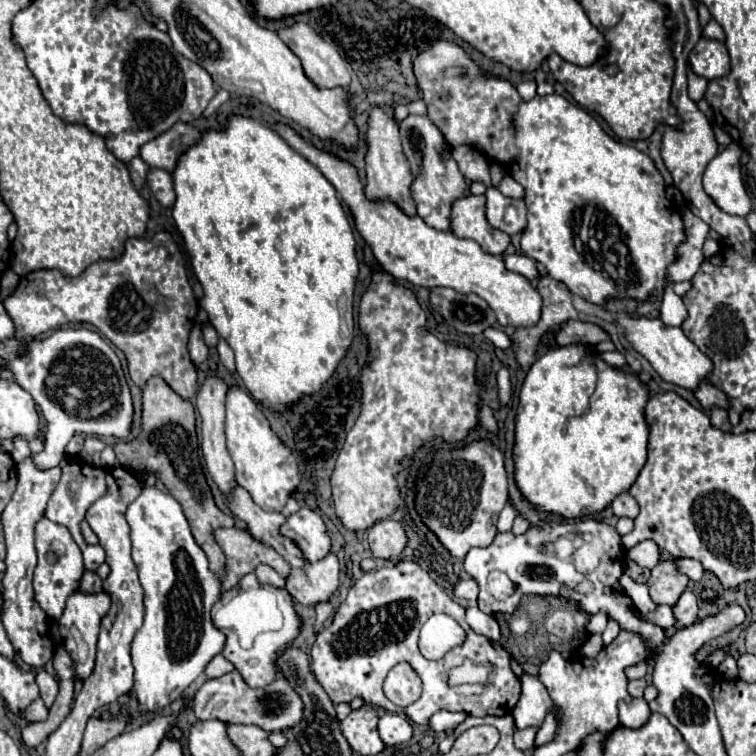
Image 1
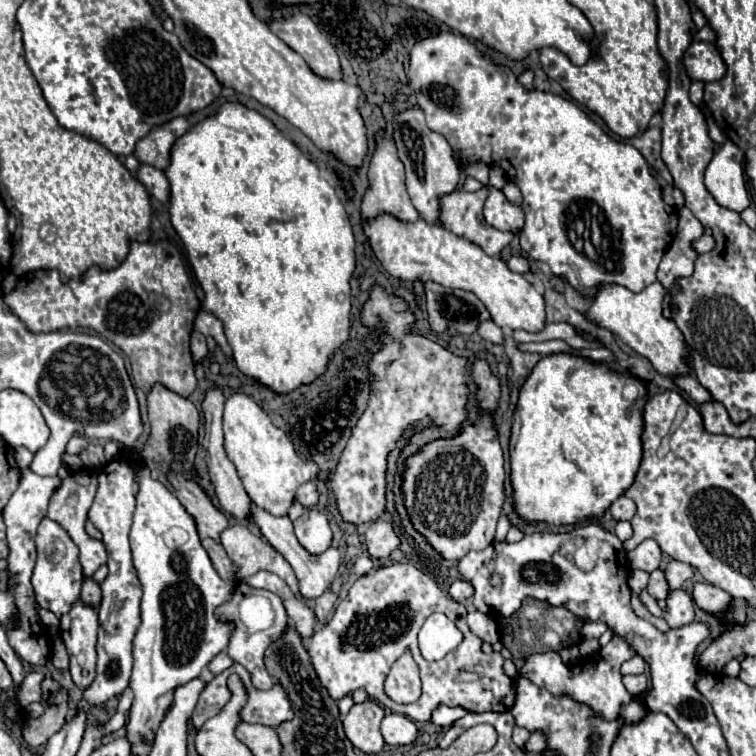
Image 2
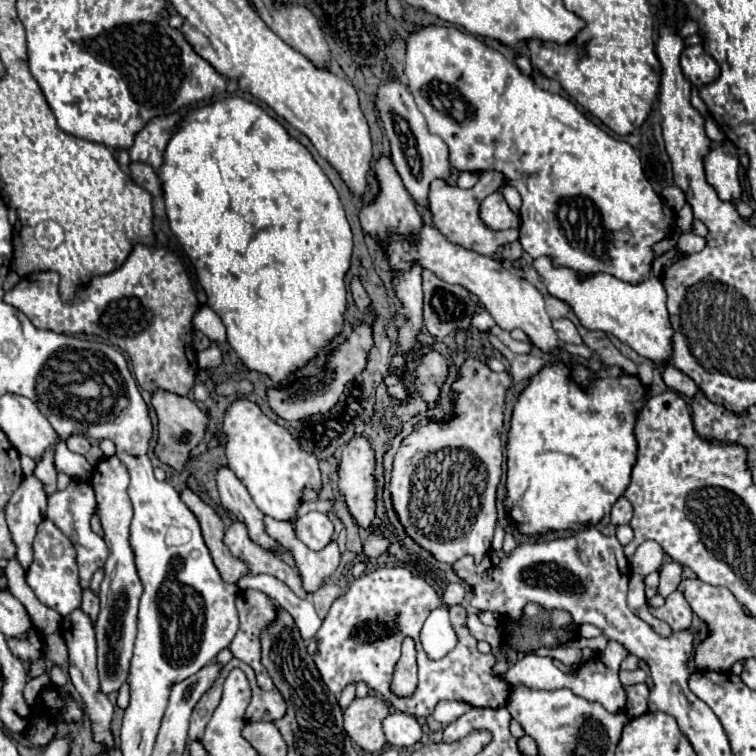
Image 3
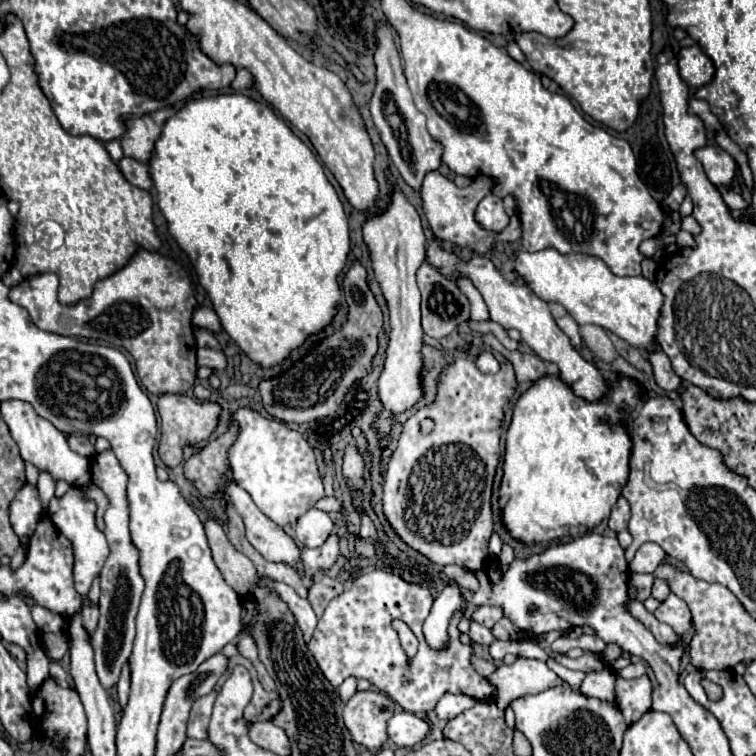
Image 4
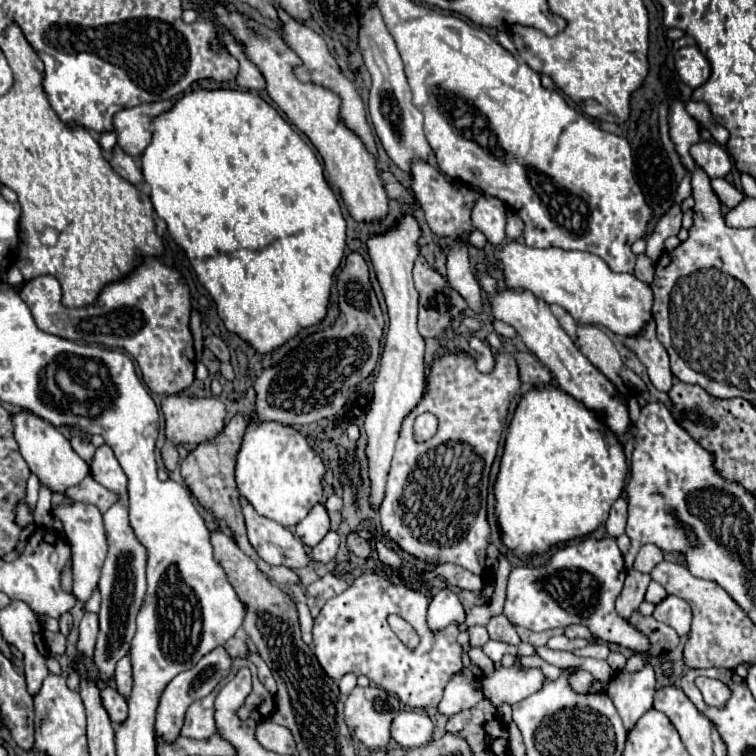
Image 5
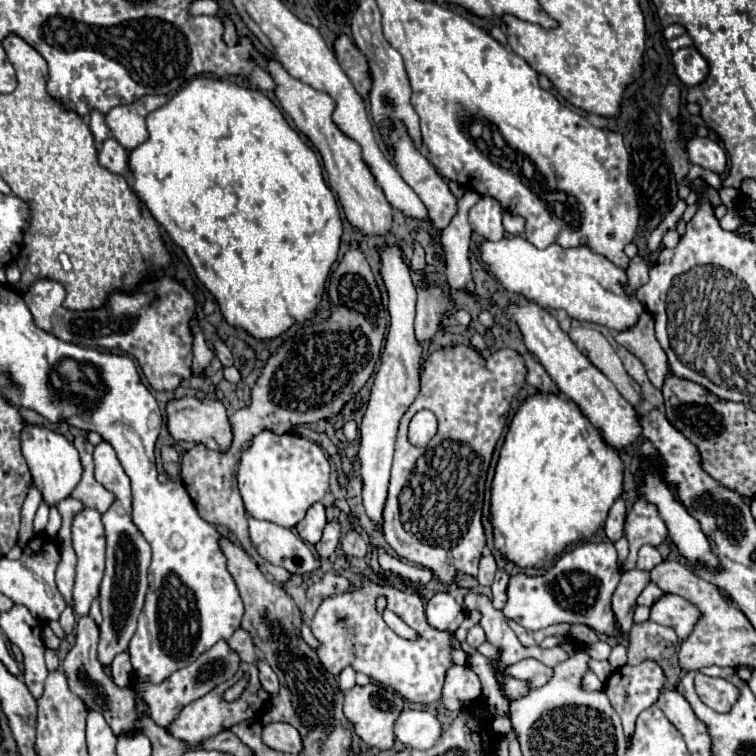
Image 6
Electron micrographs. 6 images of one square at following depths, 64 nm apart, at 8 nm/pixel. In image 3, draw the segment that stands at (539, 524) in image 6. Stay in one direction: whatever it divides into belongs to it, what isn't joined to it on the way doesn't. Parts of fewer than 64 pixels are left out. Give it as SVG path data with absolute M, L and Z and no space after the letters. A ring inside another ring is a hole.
M564 364L546 366L540 370L524 392L518 396L512 412L512 426L506 444L506 498L508 518L516 526L516 532L536 536L556 530L578 532L586 526L598 524L612 508L612 504L624 494L630 484L630 472L636 462L636 438L634 422L636 414L646 402L646 390L632 378L626 382L616 378L592 380L590 388L582 390L570 380L570 372ZM634 384L636 392L630 396L628 388Z

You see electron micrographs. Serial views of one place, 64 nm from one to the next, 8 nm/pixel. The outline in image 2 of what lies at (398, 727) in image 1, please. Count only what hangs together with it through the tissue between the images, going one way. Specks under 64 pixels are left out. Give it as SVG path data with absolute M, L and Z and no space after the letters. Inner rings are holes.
M390 712L382 720L382 736L390 746L410 746L418 738L418 726L408 716Z

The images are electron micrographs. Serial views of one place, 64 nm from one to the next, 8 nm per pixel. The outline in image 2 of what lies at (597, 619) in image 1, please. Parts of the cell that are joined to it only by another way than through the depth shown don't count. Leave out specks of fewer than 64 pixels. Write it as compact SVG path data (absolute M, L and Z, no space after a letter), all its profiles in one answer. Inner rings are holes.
M584 622L582 626L582 636L584 638L600 638L608 628L604 628L604 624L596 624L596 622Z

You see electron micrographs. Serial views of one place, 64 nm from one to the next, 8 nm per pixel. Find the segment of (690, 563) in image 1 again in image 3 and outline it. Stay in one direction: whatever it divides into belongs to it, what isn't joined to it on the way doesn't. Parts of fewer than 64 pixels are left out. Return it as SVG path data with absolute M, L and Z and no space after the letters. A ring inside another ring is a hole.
M670 562L670 564L662 566L660 582L658 582L658 594L662 598L666 598L668 594L672 594L678 588L680 580L682 580L682 572L680 572L680 566L676 562Z

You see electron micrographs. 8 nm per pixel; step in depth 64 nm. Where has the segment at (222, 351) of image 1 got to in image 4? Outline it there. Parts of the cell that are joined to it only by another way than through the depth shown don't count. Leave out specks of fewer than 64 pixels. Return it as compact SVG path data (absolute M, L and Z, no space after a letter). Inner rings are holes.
M196 308L192 314L192 322L200 328L206 328L210 332L218 332L220 330L220 320L216 316L216 312L212 308Z

